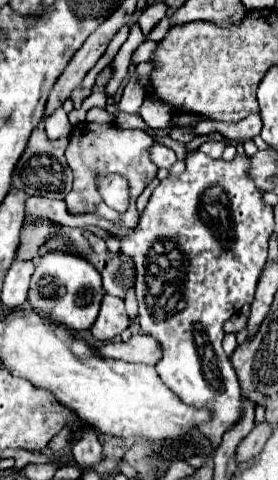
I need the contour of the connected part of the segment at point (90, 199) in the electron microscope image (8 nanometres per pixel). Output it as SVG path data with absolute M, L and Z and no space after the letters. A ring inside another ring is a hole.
M80 123L70 133L70 143L66 147L66 161L74 173L74 185L72 191L64 197L68 211L72 215L92 213L98 217L108 219L110 223L122 223L124 227L136 227L138 225L138 211L136 211L136 199L144 191L144 187L154 179L158 167L150 161L150 147L154 139L144 129L120 129L116 123L96 125L96 123ZM98 173L118 173L128 181L130 189L130 205L128 211L118 213L110 209L98 187L96 187L96 175Z

